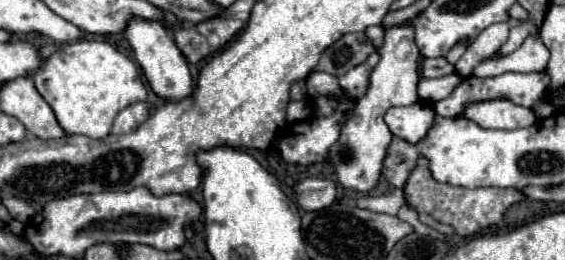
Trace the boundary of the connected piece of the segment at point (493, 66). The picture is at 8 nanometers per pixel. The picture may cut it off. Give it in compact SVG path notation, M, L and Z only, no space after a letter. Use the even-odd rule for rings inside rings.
M532 34L522 42L522 46L516 52L512 52L506 58L484 60L474 68L472 74L478 78L488 78L500 76L502 72L544 72L548 58L548 48L542 44L538 34Z

